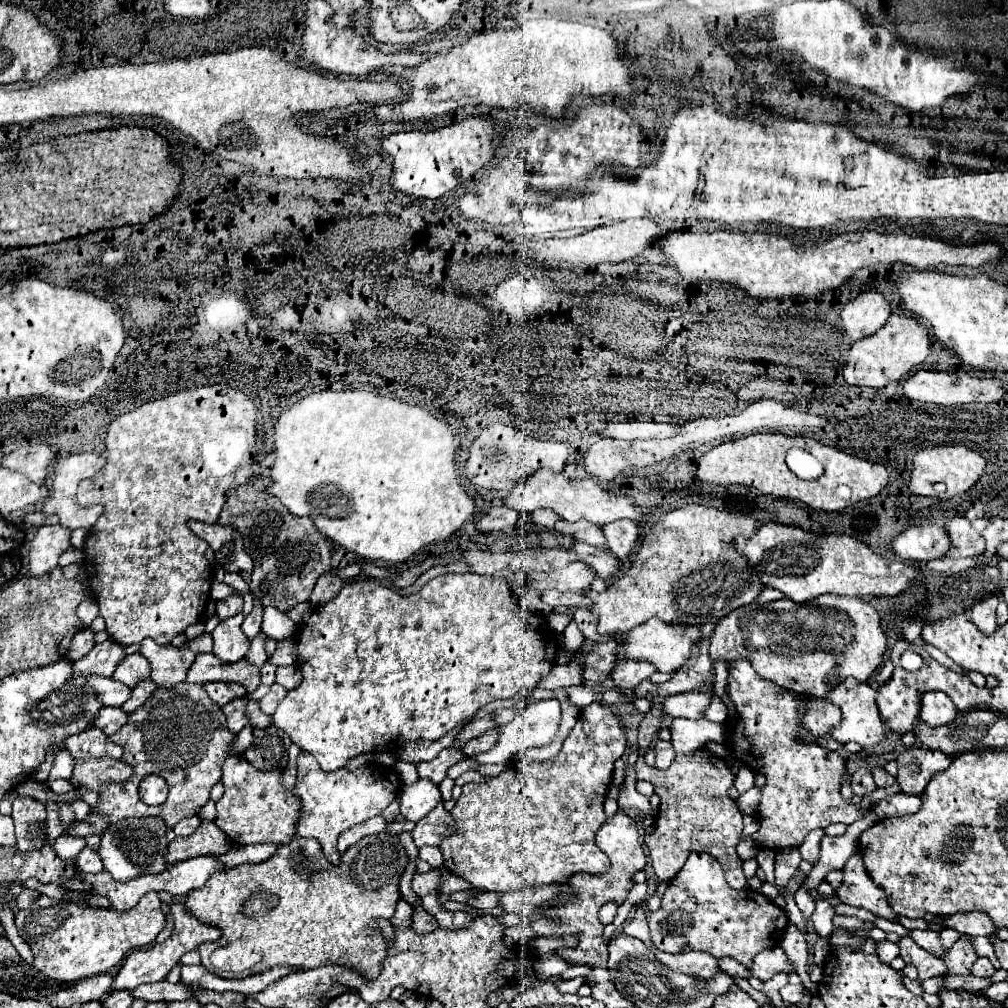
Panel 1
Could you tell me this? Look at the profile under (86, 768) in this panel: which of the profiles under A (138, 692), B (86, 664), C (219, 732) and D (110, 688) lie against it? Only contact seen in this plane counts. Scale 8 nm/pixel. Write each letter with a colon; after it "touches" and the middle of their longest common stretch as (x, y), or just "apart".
A: apart
B: apart
C: touches (124, 780)
D: apart

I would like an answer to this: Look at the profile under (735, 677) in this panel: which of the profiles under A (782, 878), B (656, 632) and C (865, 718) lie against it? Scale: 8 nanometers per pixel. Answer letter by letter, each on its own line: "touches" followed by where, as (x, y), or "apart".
A: touches (787, 847)
B: apart
C: touches (841, 715)

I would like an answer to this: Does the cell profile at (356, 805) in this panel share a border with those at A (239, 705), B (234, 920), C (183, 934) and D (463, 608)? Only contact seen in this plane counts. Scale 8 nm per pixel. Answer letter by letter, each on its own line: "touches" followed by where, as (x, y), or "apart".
A: apart
B: touches (321, 849)
C: apart
D: touches (319, 763)

